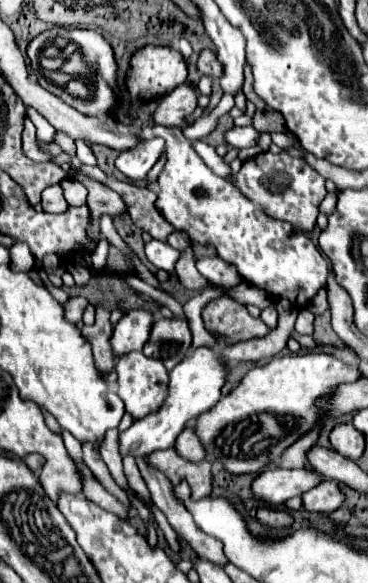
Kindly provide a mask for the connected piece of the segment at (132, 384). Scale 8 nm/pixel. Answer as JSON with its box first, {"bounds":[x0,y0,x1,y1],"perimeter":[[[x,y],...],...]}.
{"bounds":[116,351,168,419],"perimeter":[[[142,351],[120,355],[116,361],[116,373],[118,373],[118,397],[126,405],[126,413],[132,415],[132,419],[142,419],[150,413],[156,413],[156,409],[162,407],[166,393],[168,393],[168,371],[158,359],[146,357]]]}

